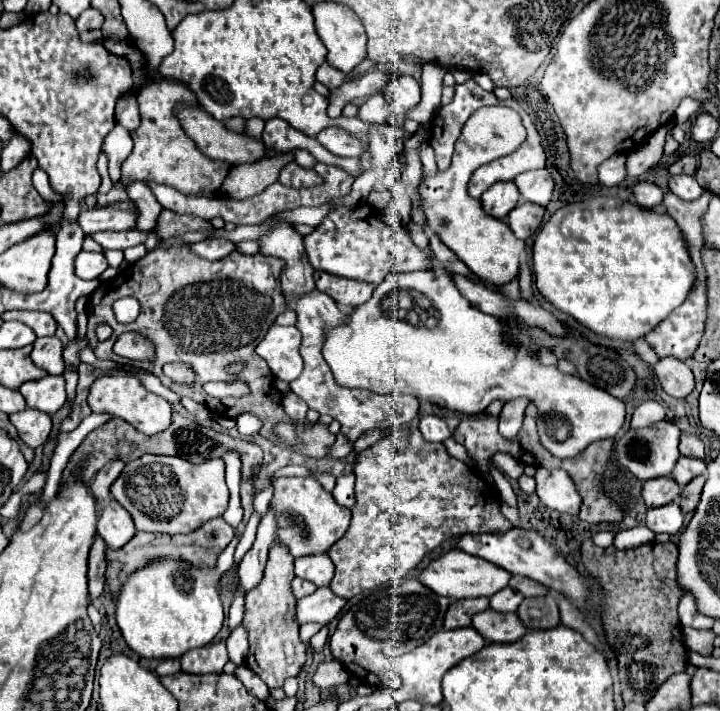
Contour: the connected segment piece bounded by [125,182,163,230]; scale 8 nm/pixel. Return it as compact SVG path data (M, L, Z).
M129 182L125 186L125 192L129 196L131 202L137 204L139 208L139 220L137 220L137 230L151 230L155 226L155 220L161 212L161 204L157 202L157 198L153 198L151 188L145 186L145 182Z

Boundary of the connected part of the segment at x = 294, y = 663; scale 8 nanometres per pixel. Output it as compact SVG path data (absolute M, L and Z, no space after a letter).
M273 544L259 586L245 594L243 626L249 634L249 656L245 664L269 686L269 690L281 688L287 678L297 676L307 660L307 646L299 638L297 598L291 592L293 576L293 556L289 548Z

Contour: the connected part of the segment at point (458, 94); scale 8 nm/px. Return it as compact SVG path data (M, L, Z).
M469 80L465 84L455 86L455 96L447 106L441 106L433 120L431 120L431 146L435 150L437 170L449 168L449 158L453 154L455 140L459 138L459 132L467 118L477 112L483 106L495 106L499 100L493 92L483 90L475 80Z

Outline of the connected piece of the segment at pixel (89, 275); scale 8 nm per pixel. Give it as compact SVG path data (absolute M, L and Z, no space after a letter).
M81 250L75 258L75 274L83 280L99 278L107 268L107 260L101 252L85 252Z

